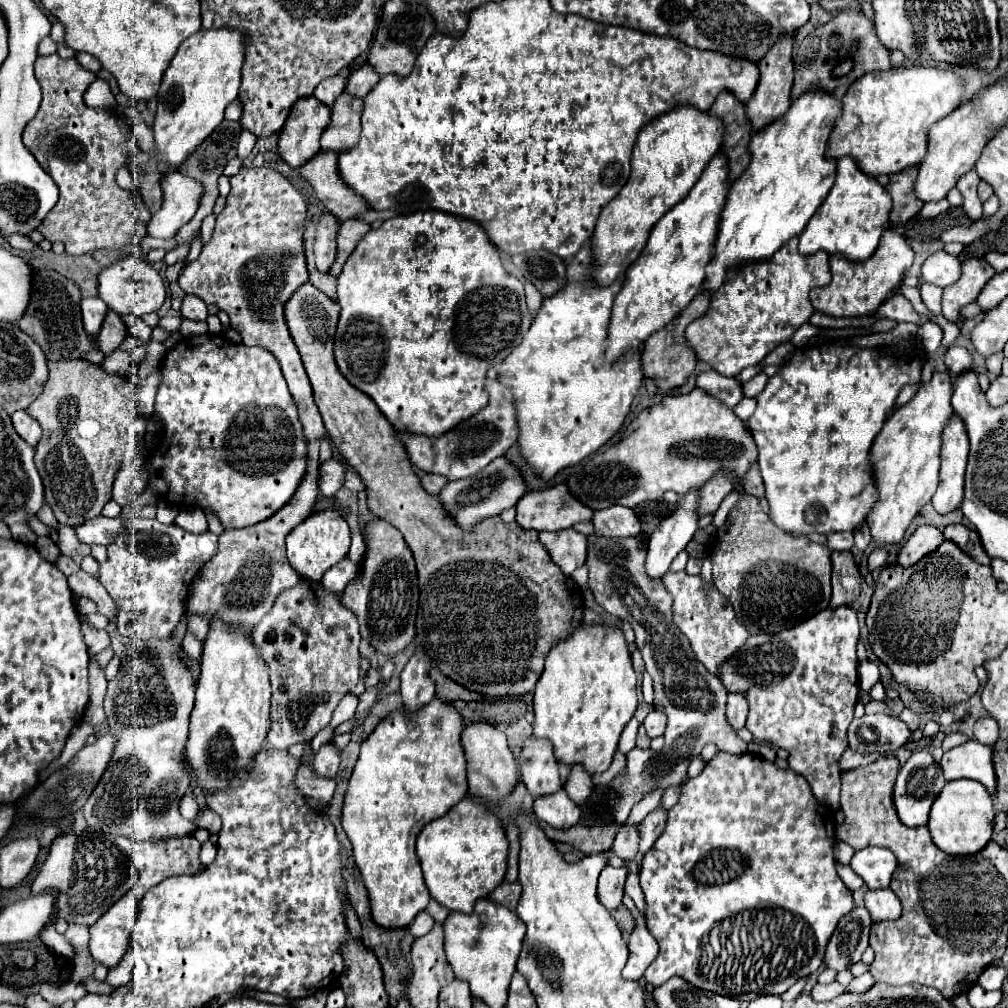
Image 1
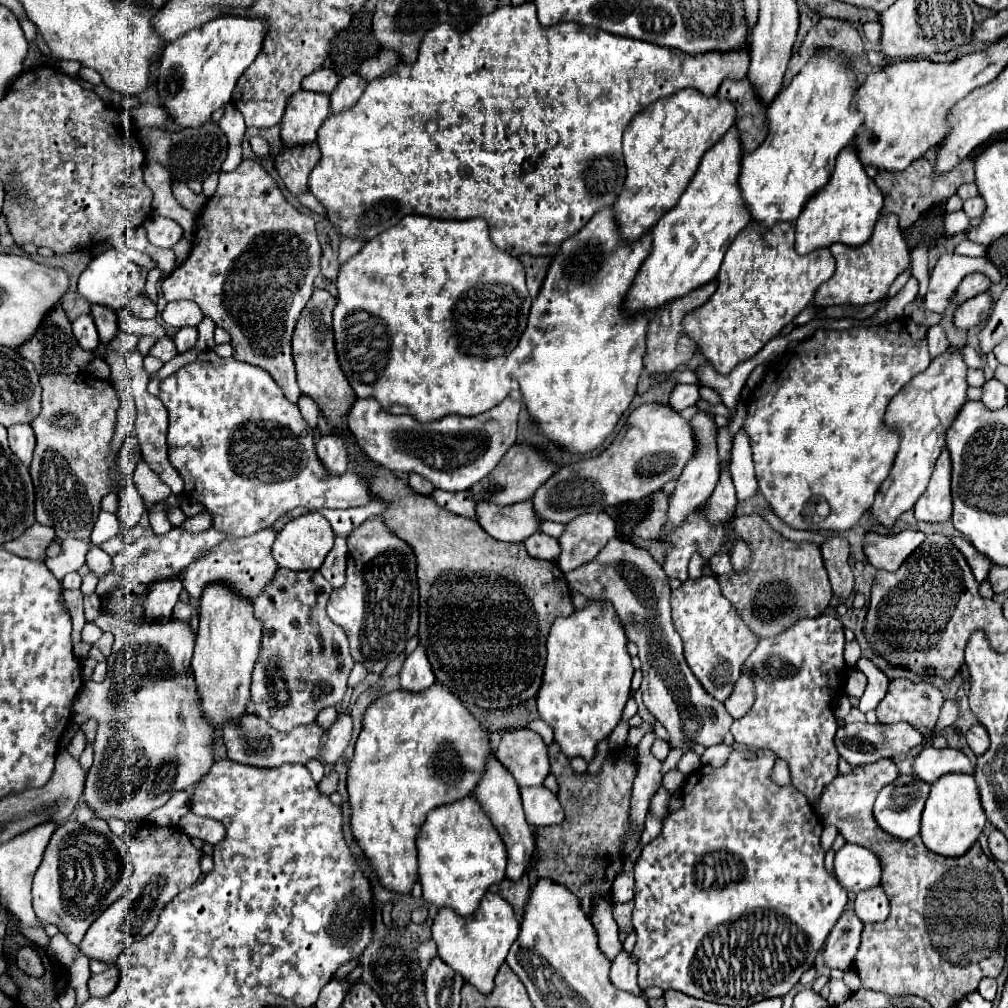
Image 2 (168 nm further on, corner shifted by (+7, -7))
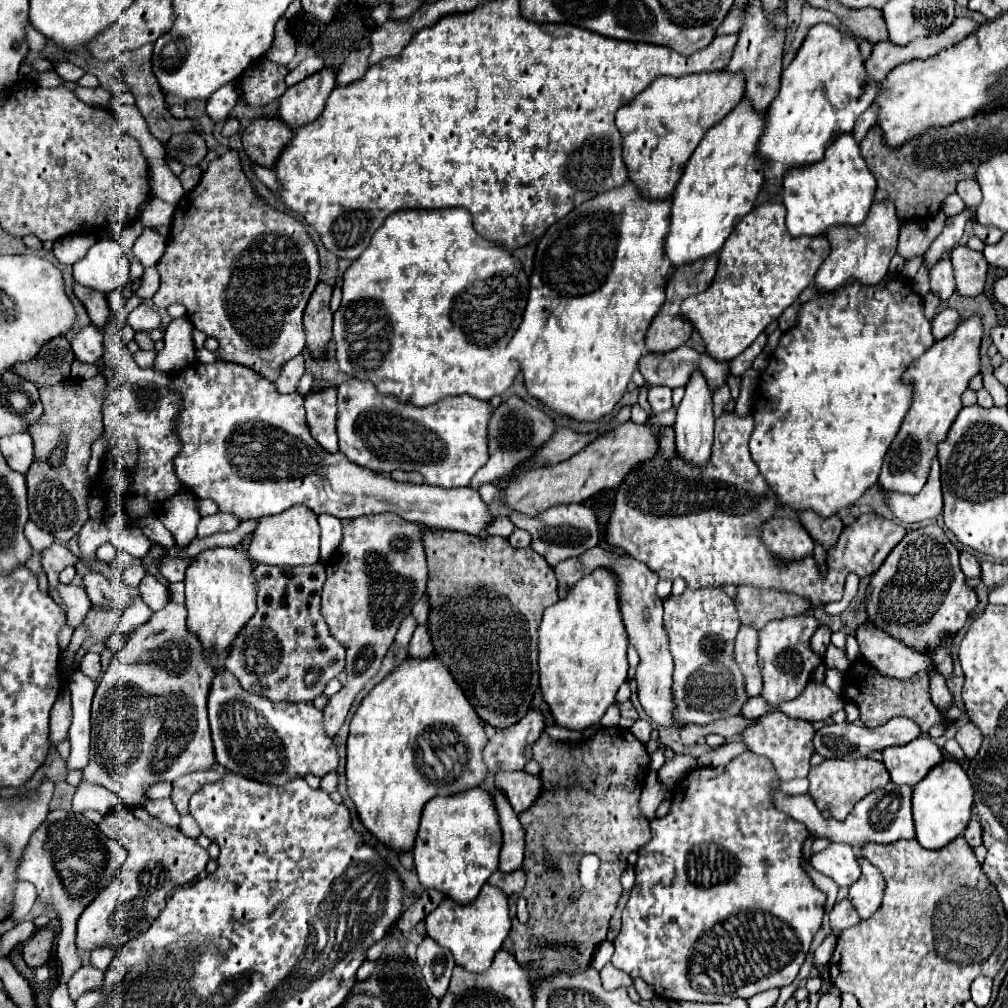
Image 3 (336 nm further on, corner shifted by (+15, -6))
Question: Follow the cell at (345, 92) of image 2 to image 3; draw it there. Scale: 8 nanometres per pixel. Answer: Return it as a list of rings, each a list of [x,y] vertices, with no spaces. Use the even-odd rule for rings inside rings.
[[[360,48],[360,50],[354,50],[346,60],[344,64],[340,66],[340,70],[336,72],[336,86],[348,86],[348,84],[354,84],[358,80],[364,78],[366,70],[368,70],[368,50],[370,48]]]

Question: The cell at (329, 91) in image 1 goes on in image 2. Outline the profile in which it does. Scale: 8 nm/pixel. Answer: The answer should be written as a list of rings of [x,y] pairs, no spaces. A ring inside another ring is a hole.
[[[318,69],[314,71],[312,75],[304,77],[304,83],[302,83],[302,89],[306,91],[320,91],[320,93],[332,93],[334,87],[338,83],[338,77],[332,69]]]

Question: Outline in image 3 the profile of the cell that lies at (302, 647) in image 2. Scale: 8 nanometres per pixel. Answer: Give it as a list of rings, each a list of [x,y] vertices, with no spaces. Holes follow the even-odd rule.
[[[256,564],[254,568],[256,578],[256,594],[258,594],[258,610],[252,616],[252,622],[240,630],[240,638],[236,638],[236,646],[232,648],[232,658],[228,658],[228,670],[238,678],[244,690],[264,696],[272,702],[314,702],[326,688],[326,684],[336,678],[346,666],[344,646],[336,642],[330,632],[328,624],[320,614],[320,592],[326,580],[324,566],[268,566]]]

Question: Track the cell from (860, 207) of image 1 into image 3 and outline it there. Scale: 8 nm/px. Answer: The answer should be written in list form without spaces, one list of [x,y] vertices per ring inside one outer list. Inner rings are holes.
[[[844,134],[844,138],[836,138],[832,146],[828,146],[828,154],[824,156],[824,162],[820,166],[808,166],[808,170],[796,170],[796,174],[788,176],[788,182],[784,182],[784,206],[788,210],[786,214],[786,226],[788,232],[798,236],[822,236],[832,226],[860,226],[872,206],[876,192],[876,180],[872,178],[870,170],[864,166],[864,160],[860,158],[860,148],[854,142],[852,134]]]

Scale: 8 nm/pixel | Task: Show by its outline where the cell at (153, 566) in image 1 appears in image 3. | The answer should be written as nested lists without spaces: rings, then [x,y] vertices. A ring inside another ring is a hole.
[[[212,514],[208,518],[202,518],[196,530],[196,538],[206,538],[212,536],[216,532],[230,532],[238,526],[240,522],[236,518],[232,518],[232,514]]]

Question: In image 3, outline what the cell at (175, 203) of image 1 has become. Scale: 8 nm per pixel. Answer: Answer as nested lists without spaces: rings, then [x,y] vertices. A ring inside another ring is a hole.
[[[146,228],[138,240],[132,246],[134,256],[148,268],[148,266],[156,266],[156,262],[160,260],[160,256],[166,250],[166,238],[160,236],[154,228]]]

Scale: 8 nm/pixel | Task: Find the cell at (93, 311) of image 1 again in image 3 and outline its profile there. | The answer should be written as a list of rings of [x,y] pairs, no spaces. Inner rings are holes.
[[[84,326],[80,328],[72,338],[72,350],[78,360],[82,362],[100,362],[104,356],[104,338],[102,332],[96,326]]]

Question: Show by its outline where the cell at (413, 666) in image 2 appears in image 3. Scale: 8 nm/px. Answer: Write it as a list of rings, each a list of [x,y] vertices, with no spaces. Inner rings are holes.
[[[422,624],[416,628],[410,646],[408,646],[408,658],[414,660],[426,660],[432,654],[432,644],[428,642],[428,628]]]

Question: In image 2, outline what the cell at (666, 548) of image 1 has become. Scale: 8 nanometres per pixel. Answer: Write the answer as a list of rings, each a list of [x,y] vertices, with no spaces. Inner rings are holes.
[[[698,411],[690,421],[694,439],[696,439],[696,451],[692,455],[692,459],[686,463],[686,467],[682,469],[680,477],[678,477],[678,485],[670,497],[670,509],[668,509],[668,533],[678,527],[682,523],[682,519],[696,511],[706,499],[710,499],[716,483],[718,483],[718,475],[720,475],[720,457],[718,457],[718,447],[716,447],[716,433],[718,427],[714,423],[714,419],[710,415],[706,415],[706,411]]]

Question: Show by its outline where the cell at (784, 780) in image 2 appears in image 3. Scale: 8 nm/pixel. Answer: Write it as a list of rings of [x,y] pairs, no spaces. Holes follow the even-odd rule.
[[[795,778],[787,782],[781,782],[781,790],[790,796],[805,794],[808,792],[809,781],[807,778]]]

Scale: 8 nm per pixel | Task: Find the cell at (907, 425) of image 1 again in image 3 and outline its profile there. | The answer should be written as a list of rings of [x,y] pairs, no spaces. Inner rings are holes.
[[[968,318],[958,324],[958,328],[932,344],[912,366],[904,372],[902,380],[914,388],[912,406],[900,426],[898,436],[894,438],[878,478],[878,486],[884,492],[906,494],[906,482],[926,482],[930,472],[930,462],[936,456],[938,444],[946,438],[950,424],[956,420],[962,408],[962,392],[968,388],[972,376],[980,372],[980,340],[982,324],[978,318]]]

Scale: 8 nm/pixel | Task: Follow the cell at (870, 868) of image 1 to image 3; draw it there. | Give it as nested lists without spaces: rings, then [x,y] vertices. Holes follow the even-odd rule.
[[[834,842],[826,850],[812,856],[812,866],[830,876],[838,886],[850,886],[860,878],[860,860],[850,844]]]

